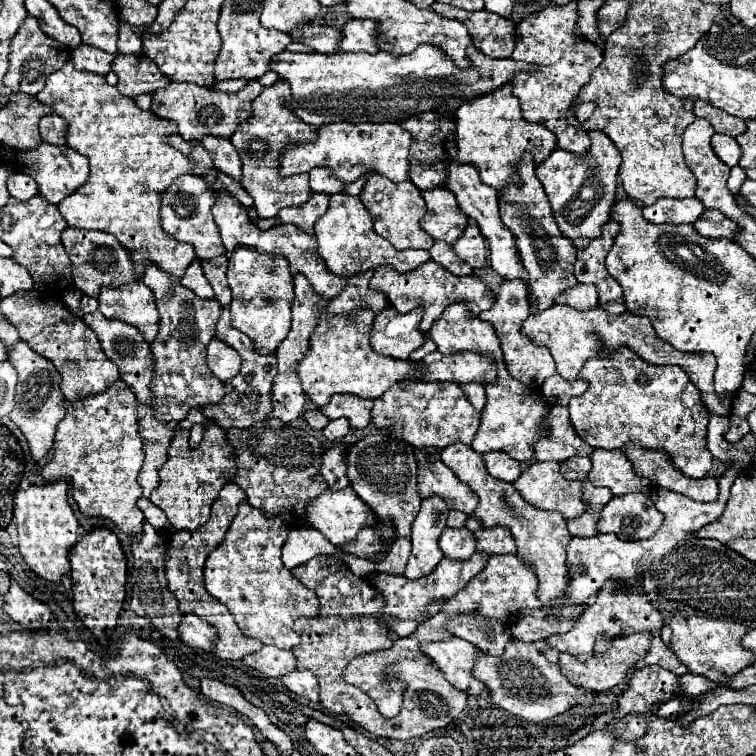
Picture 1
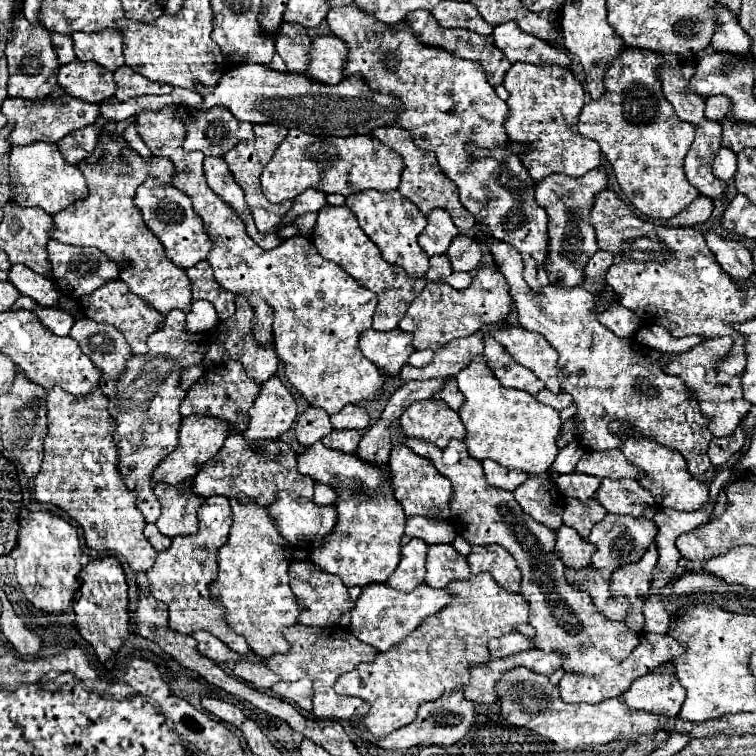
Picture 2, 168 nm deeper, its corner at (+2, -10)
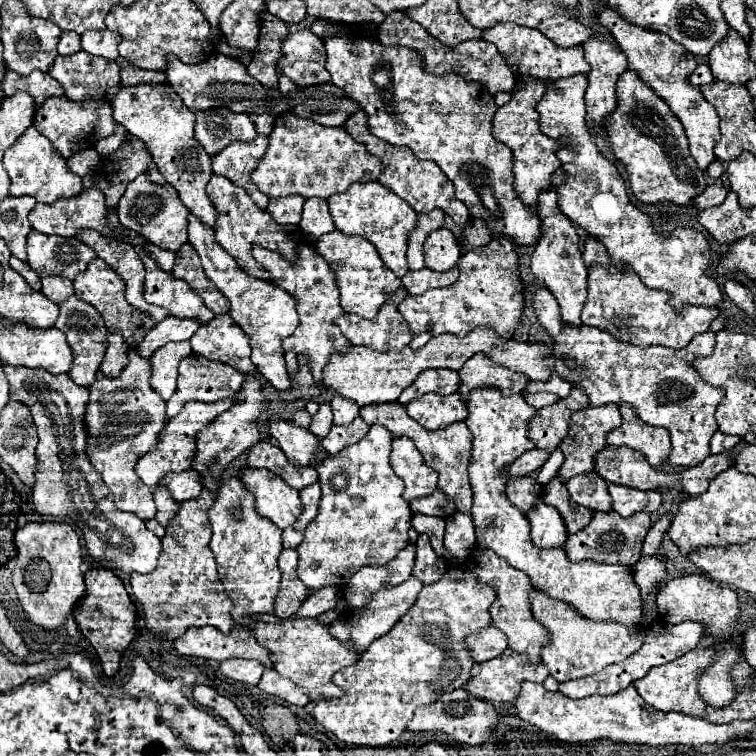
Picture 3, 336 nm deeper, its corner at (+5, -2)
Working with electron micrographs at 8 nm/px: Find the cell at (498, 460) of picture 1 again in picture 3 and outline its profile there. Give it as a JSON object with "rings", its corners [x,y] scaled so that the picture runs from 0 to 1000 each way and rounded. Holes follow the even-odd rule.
{"rings":[[[702,595],[702,598],[694,598],[689,601],[681,611],[676,611],[665,624],[668,624],[668,632],[689,632],[689,630],[697,630],[702,624],[708,624],[710,619],[716,619],[726,606],[726,598],[724,595]]]}

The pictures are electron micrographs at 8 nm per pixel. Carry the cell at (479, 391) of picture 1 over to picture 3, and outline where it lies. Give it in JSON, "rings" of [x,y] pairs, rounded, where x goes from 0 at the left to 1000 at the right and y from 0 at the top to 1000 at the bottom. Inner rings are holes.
{"rings":[[[562,489],[562,495],[554,495],[552,503],[528,524],[530,534],[538,534],[549,526],[557,526],[565,519],[581,519],[586,524],[602,521],[610,511],[610,500],[599,489]]]}

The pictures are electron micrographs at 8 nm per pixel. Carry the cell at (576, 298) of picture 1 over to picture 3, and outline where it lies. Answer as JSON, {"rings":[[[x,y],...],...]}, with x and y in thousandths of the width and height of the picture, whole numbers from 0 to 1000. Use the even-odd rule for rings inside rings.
{"rings":[[[692,370],[689,376],[702,394],[713,429],[731,447],[729,460],[734,471],[734,492],[750,505],[769,511],[776,519],[782,537],[832,532],[851,558],[882,566],[890,587],[885,614],[890,616],[922,616],[940,601],[938,579],[948,571],[943,548],[959,519],[933,508],[914,484],[914,476],[922,471],[938,471],[943,466],[946,439],[930,439],[919,444],[911,458],[898,463],[882,458],[840,458],[816,450],[811,442],[795,434],[745,426],[737,394],[726,381],[713,376],[697,378]],[[753,479],[761,484],[753,484]]]}

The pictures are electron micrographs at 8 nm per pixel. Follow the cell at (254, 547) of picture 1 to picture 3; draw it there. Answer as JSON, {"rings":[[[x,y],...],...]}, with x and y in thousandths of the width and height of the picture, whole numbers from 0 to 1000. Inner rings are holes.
{"rings":[[[303,632],[290,646],[290,664],[279,669],[276,688],[282,698],[282,712],[276,717],[290,754],[290,767],[298,775],[300,788],[308,796],[306,817],[313,831],[335,833],[343,820],[329,815],[335,812],[364,812],[361,796],[366,791],[366,778],[372,770],[372,757],[366,749],[366,738],[374,728],[372,722],[372,701],[343,683],[335,675],[337,656],[321,643],[316,632]]]}

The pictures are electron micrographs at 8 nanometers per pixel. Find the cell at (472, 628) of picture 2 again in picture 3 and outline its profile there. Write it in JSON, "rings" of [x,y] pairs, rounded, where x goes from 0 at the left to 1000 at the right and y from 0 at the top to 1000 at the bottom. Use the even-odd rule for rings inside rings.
{"rings":[[[615,749],[594,751],[581,765],[581,770],[560,775],[541,812],[536,812],[536,817],[530,817],[517,836],[499,844],[480,862],[478,873],[470,881],[451,884],[440,894],[440,902],[456,913],[456,921],[419,929],[414,937],[409,937],[411,947],[462,987],[520,984],[536,966],[536,958],[546,950],[552,934],[581,926],[583,918],[615,907],[615,902],[623,897],[623,884],[628,876],[623,870],[620,857],[615,854],[615,844],[652,825],[647,804],[655,796],[655,791],[657,791],[657,780],[647,772],[631,775],[631,759],[626,759],[620,751]]]}

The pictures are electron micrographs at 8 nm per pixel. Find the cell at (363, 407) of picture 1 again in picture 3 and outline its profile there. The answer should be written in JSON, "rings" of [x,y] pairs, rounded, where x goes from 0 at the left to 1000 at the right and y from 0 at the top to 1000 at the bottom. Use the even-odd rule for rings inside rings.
{"rings":[[[440,524],[438,540],[440,540],[440,561],[464,561],[478,548],[478,537],[454,524]]]}

